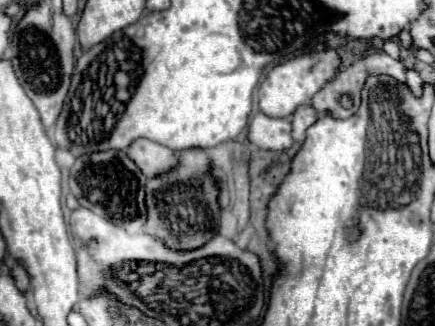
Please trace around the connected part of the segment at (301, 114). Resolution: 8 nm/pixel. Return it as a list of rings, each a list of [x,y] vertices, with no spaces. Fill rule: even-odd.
[[[298,105],[292,115],[292,139],[302,143],[306,137],[306,129],[316,121],[318,113],[312,109],[312,105]]]

